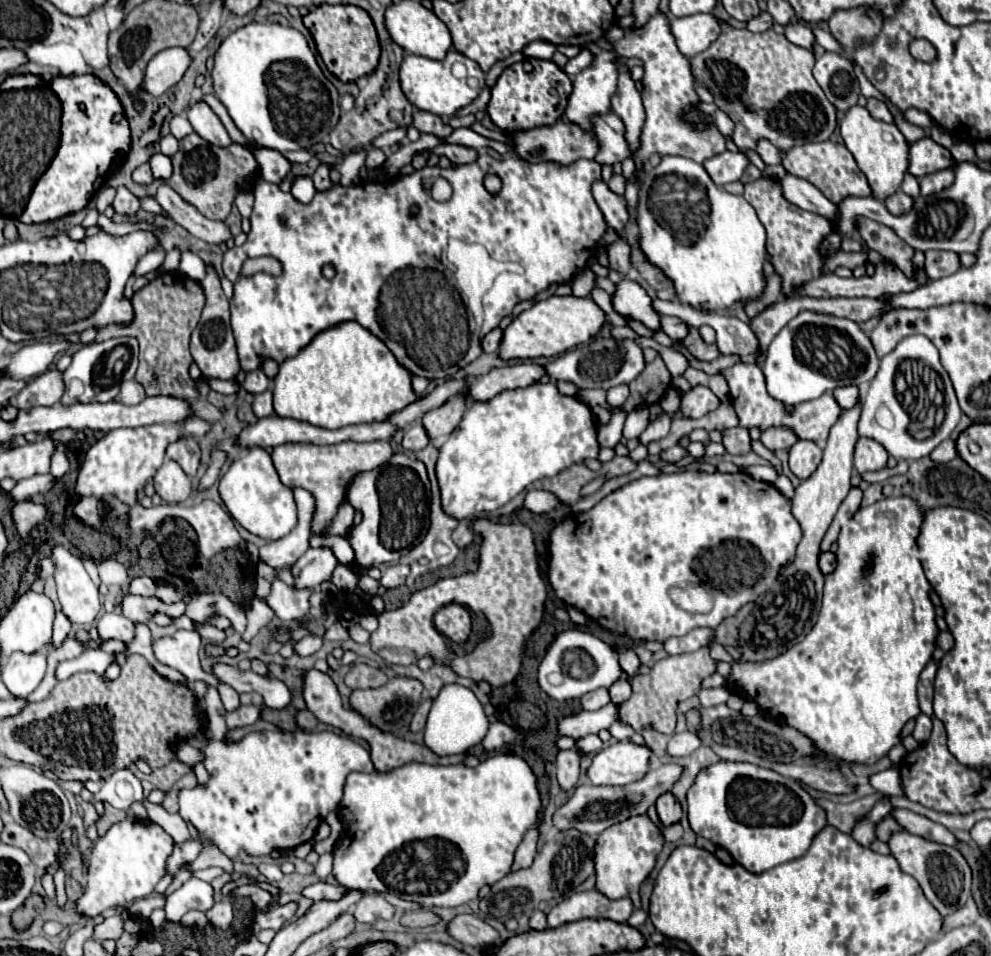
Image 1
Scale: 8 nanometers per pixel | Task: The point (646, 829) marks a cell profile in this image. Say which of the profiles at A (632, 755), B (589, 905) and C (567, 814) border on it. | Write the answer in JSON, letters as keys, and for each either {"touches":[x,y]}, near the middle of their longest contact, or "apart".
{"A":"apart","B":{"touches":[616,898]},"C":{"touches":[621,822]}}

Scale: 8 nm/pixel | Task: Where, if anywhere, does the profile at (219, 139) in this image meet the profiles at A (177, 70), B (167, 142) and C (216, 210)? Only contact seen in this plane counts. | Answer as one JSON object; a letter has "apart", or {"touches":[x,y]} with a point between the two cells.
{"A":"apart","B":"apart","C":{"touches":[211,143]}}

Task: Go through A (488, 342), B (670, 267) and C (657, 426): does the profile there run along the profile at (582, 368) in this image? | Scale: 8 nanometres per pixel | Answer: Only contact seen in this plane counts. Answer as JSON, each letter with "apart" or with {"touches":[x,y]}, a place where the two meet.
{"A":"apart","B":"apart","C":"apart"}

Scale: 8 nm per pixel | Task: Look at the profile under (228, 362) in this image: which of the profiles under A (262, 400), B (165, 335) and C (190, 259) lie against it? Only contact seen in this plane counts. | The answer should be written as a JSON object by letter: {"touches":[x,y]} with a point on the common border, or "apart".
{"A":"apart","B":{"touches":[198,321]},"C":{"touches":[204,271]}}

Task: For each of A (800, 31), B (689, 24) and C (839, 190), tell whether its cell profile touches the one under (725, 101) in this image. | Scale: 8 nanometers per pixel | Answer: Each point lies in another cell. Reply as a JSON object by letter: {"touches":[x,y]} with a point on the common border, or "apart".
{"A":{"touches":[795,44]},"B":{"touches":[710,44]},"C":{"touches":[808,142]}}

